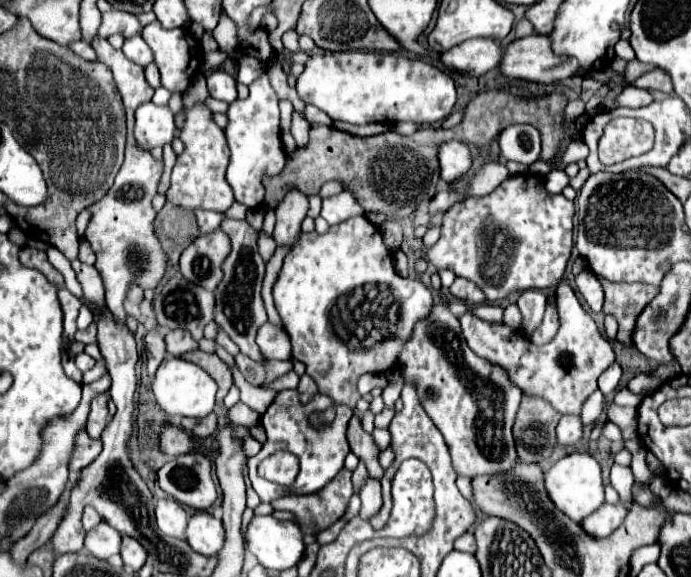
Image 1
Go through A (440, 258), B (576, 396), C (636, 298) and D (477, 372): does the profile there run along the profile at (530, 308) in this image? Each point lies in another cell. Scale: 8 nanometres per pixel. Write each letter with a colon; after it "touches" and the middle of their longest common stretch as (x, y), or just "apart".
A: touches (531, 289)
B: touches (524, 334)
C: apart
D: apart

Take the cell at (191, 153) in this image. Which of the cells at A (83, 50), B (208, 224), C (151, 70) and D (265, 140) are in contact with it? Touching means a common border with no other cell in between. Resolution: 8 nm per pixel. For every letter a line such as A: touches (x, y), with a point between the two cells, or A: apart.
A: apart
B: touches (209, 209)
C: apart
D: touches (227, 166)

